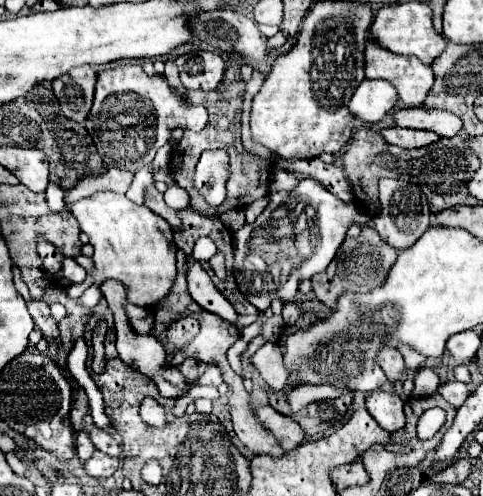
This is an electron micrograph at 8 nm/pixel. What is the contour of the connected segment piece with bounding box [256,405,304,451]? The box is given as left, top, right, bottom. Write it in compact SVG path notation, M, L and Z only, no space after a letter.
M270 405L258 407L256 417L270 433L274 433L274 437L278 439L284 451L292 451L294 447L298 447L304 441L304 433L300 425L292 421L290 417L282 417L280 413L276 413Z

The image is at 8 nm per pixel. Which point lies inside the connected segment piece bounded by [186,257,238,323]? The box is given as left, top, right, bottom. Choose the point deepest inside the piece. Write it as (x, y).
(201, 288)

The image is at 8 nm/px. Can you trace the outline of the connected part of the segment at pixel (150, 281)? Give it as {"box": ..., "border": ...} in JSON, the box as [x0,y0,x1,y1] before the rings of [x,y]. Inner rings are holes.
{"box":[68,191,176,307],"border":[[[98,191],[80,199],[70,207],[70,213],[94,247],[94,267],[82,283],[68,289],[70,299],[78,299],[90,285],[100,285],[106,279],[122,281],[128,301],[140,307],[154,307],[168,295],[176,277],[176,245],[172,241],[172,227],[162,217],[114,191]]]}

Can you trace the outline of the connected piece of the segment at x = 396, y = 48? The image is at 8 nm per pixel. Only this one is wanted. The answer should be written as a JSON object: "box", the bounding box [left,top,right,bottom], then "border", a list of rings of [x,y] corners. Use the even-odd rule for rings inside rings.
{"box":[370,1,446,65],"border":[[[406,1],[406,3],[392,3],[384,5],[372,21],[370,37],[382,43],[386,49],[398,55],[414,55],[422,63],[430,65],[446,47],[446,39],[436,33],[432,25],[432,9],[420,1]]]}

